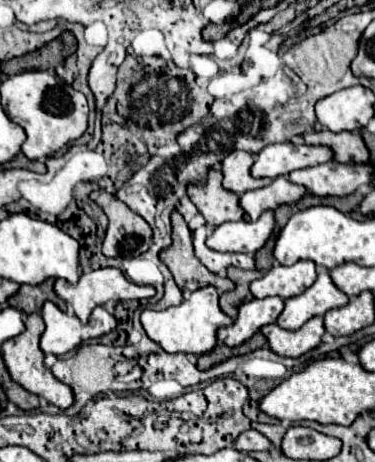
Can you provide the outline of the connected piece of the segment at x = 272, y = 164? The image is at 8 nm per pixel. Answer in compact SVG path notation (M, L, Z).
M292 142L270 144L256 156L256 162L252 166L252 176L254 178L264 178L264 176L278 178L298 168L308 168L308 166L330 162L332 158L334 154L326 146L308 146L308 144L296 146Z

